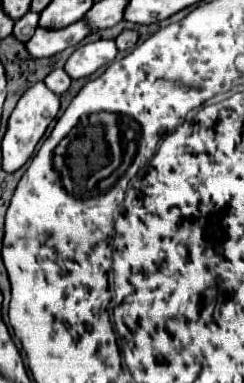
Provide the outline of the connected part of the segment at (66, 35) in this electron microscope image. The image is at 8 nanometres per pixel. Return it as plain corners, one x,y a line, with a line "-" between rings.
83,18
75,24
69,24
67,28
61,28
61,30
37,28
33,38
25,46
27,46
31,56
45,58
45,56
53,56
53,54
57,54
69,46
77,46
89,34
91,34
91,26

